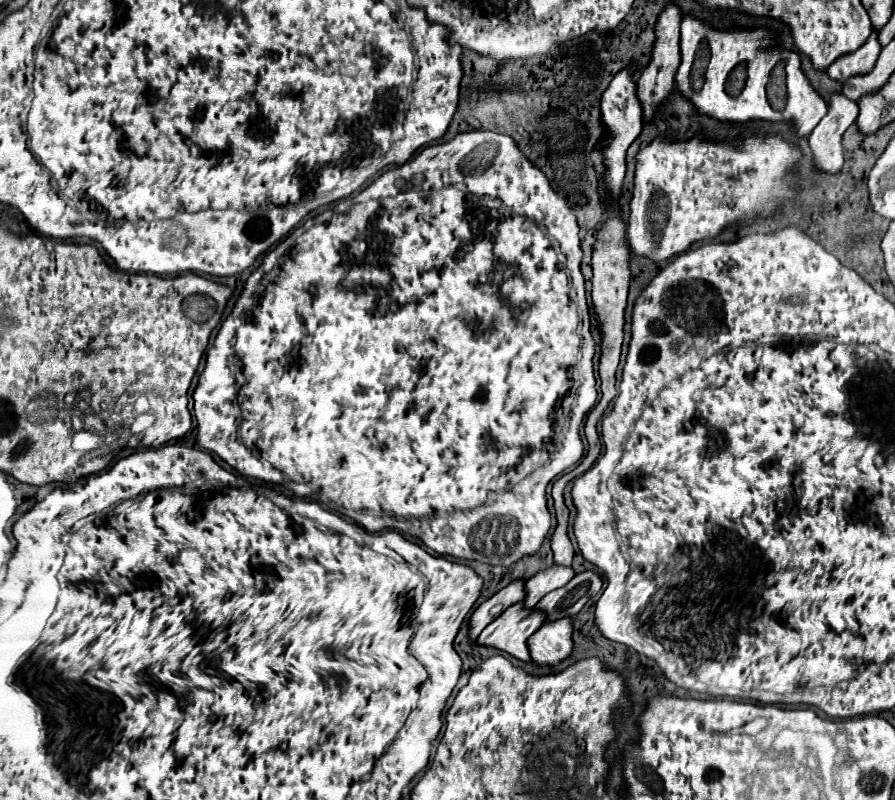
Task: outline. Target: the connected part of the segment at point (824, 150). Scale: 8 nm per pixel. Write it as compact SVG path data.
M842 93L832 95L828 115L808 135L812 149L814 169L826 175L836 175L842 169L842 135L856 121L858 105L846 99Z

